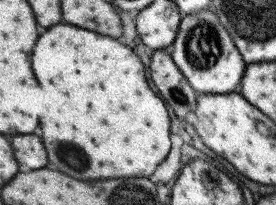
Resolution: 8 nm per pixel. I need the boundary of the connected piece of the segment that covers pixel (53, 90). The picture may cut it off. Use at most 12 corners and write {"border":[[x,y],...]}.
{"border":[[109,36],[37,38],[47,160],[77,180],[145,178],[169,116]]}

